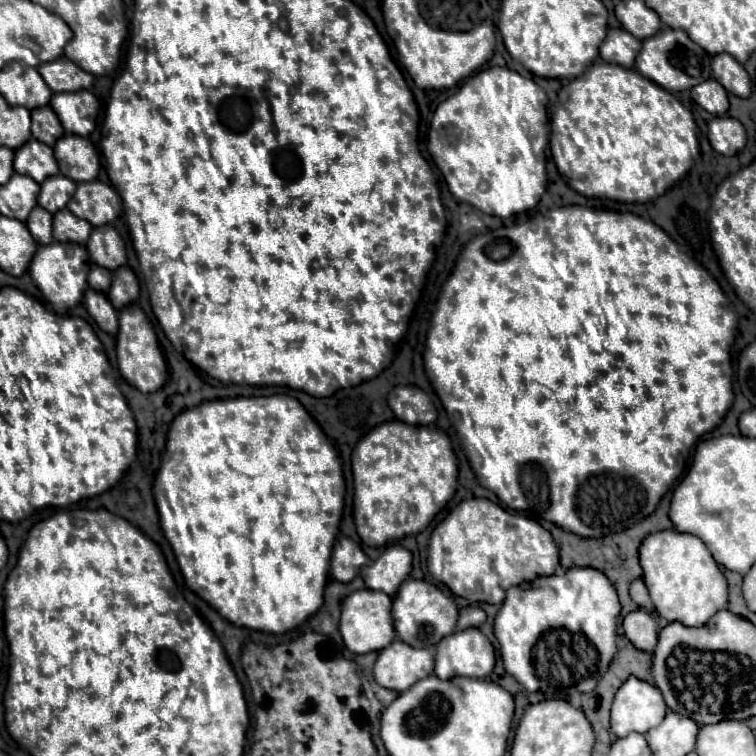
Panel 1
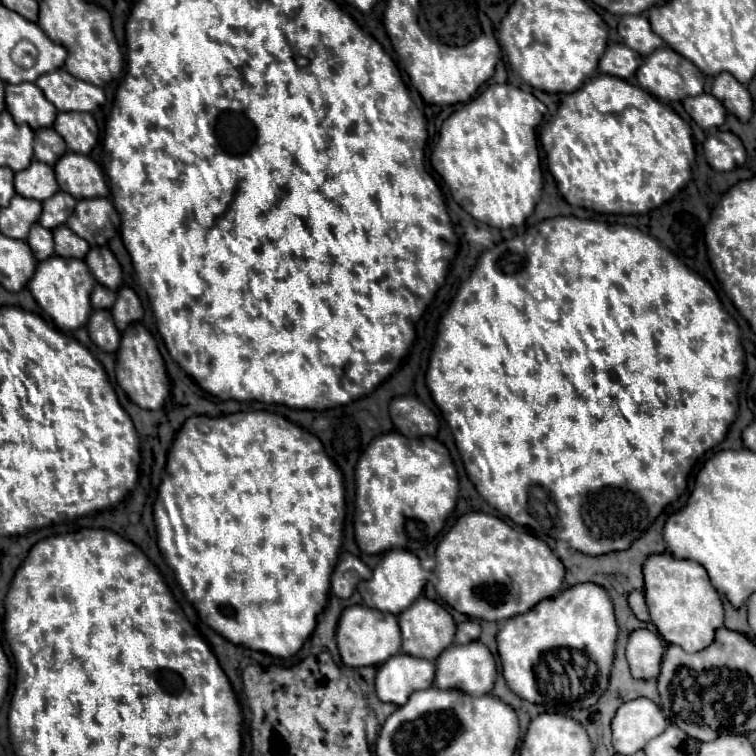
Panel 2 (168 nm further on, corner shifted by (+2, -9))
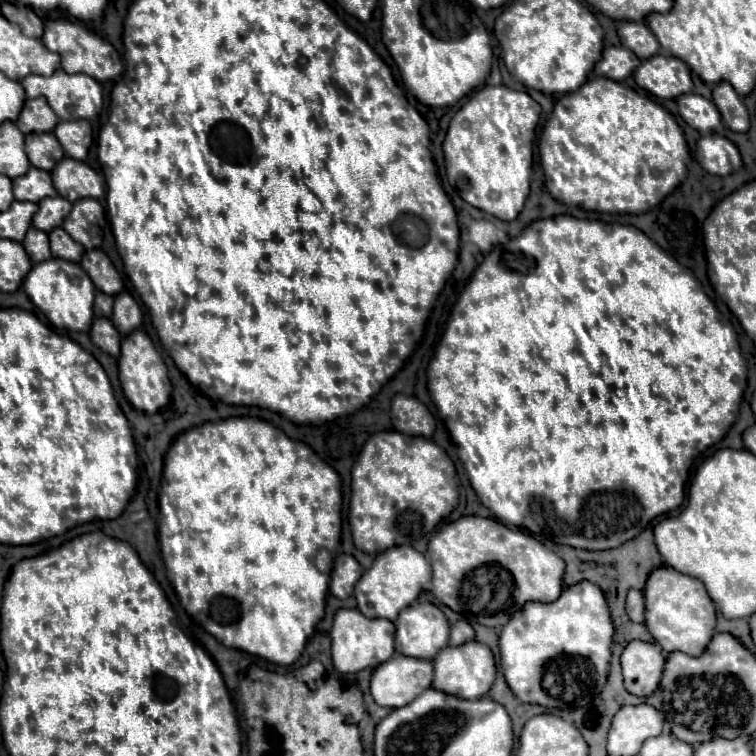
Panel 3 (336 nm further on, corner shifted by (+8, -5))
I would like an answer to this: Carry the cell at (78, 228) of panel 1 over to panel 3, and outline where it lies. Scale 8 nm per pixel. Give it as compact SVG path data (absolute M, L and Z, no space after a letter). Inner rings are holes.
M61 227L53 229L49 233L49 239L51 239L53 257L59 257L59 259L65 259L65 261L71 261L71 263L79 263L81 261L81 255L83 255L81 243L71 239L71 235L67 235Z

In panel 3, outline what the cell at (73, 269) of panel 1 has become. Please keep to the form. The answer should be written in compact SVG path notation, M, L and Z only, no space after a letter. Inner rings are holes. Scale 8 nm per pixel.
M49 259L45 263L37 263L25 277L23 289L29 295L29 299L35 303L35 307L49 319L53 327L67 329L67 331L79 331L79 333L91 329L95 287L79 265L63 261L63 259ZM73 277L83 279L83 285L71 285Z

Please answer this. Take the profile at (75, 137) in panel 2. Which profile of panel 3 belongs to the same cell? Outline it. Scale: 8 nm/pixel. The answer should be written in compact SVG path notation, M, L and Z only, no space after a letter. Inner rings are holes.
M61 121L53 133L67 157L77 161L83 161L87 157L87 151L93 143L89 121Z

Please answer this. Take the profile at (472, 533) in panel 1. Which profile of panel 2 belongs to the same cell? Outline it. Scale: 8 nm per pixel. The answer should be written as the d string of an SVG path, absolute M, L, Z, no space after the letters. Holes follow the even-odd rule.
M469 511L457 519L437 545L435 561L435 591L453 609L485 621L505 621L511 615L529 611L539 599L555 595L565 575L563 563L547 543L513 529L495 515L479 511ZM455 547L469 549L457 551Z

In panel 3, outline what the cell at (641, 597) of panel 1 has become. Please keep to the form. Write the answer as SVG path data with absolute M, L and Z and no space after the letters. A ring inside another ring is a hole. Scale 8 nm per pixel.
M631 589L627 593L627 615L635 623L643 623L643 593L637 589Z

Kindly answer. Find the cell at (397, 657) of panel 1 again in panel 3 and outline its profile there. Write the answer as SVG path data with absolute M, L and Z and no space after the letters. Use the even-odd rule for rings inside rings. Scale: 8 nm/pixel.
M393 655L393 659L381 663L375 671L373 671L373 677L371 677L371 695L375 699L377 705L383 705L383 707L389 707L389 709L397 709L397 707L403 707L407 703L411 703L421 691L429 689L431 687L431 681L433 681L433 663L425 663L423 659L405 659L405 655Z

